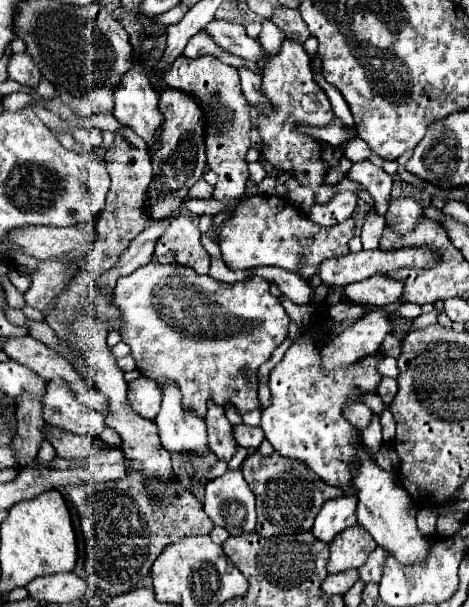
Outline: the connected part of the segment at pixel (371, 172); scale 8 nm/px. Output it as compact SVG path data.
M369 160L353 164L351 170L349 170L349 178L359 182L373 196L377 214L385 216L385 210L387 210L387 204L389 204L389 196L391 196L393 178L389 174L385 174L379 166L371 164Z

